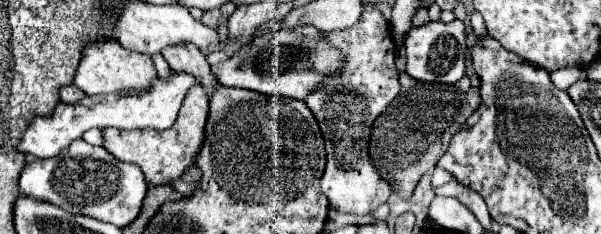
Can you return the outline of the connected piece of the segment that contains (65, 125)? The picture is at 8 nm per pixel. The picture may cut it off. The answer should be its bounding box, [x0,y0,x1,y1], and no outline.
[16,70,200,158]

